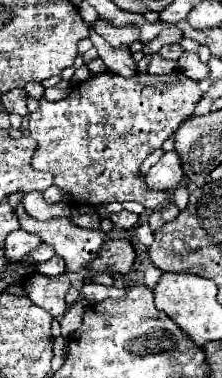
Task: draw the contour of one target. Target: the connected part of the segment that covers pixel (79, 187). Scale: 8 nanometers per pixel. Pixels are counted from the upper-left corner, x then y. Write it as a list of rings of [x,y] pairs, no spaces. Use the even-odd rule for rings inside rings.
[[[174,71],[170,75],[136,73],[130,79],[112,73],[92,75],[88,81],[76,83],[70,95],[60,101],[40,99],[40,109],[30,113],[28,131],[38,143],[30,165],[36,171],[50,171],[54,175],[54,185],[64,191],[72,203],[100,207],[110,201],[136,201],[152,211],[162,209],[168,203],[170,191],[148,189],[146,179],[140,173],[140,165],[154,149],[162,147],[162,143],[178,131],[200,97],[202,91],[198,83],[186,77],[182,71]]]

